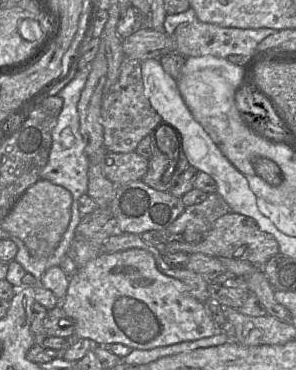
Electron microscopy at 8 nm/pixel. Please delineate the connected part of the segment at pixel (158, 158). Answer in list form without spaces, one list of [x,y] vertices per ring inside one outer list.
[[[160,123],[150,134],[152,155],[142,181],[158,191],[169,191],[189,166],[181,134],[167,123]]]

